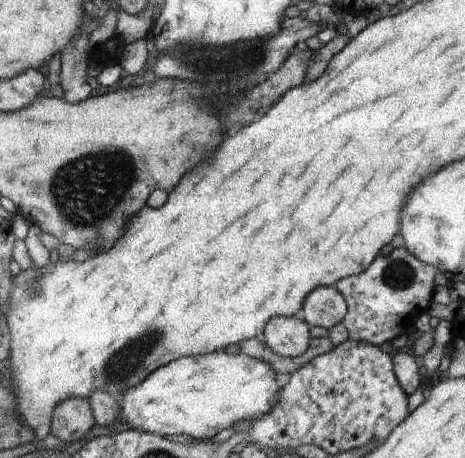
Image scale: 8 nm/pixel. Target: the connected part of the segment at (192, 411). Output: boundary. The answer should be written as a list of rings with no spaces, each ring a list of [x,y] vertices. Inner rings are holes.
[[[225,350],[183,357],[161,366],[137,387],[127,389],[119,399],[119,417],[131,427],[161,437],[189,435],[194,440],[211,440],[235,423],[253,423],[273,411],[281,395],[279,379],[269,363]]]

